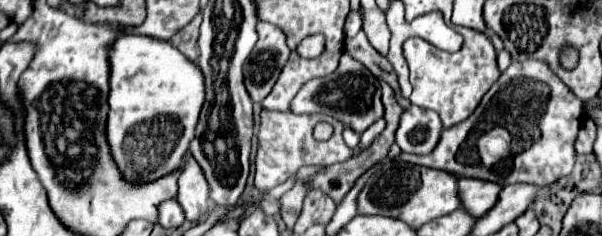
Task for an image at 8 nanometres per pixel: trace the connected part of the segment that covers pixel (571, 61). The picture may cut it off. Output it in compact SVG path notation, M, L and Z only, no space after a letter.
M565 46L559 54L559 64L565 68L565 70L573 70L577 66L577 60L579 60L579 54L575 48L571 46Z

